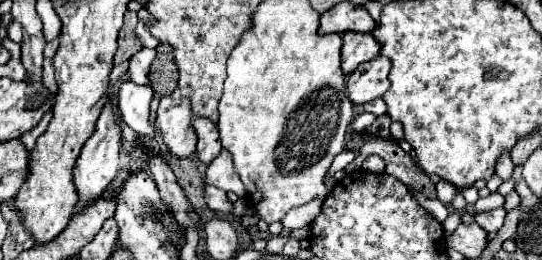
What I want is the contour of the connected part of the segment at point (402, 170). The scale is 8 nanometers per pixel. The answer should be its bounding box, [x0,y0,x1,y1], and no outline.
[345,139,436,199]

